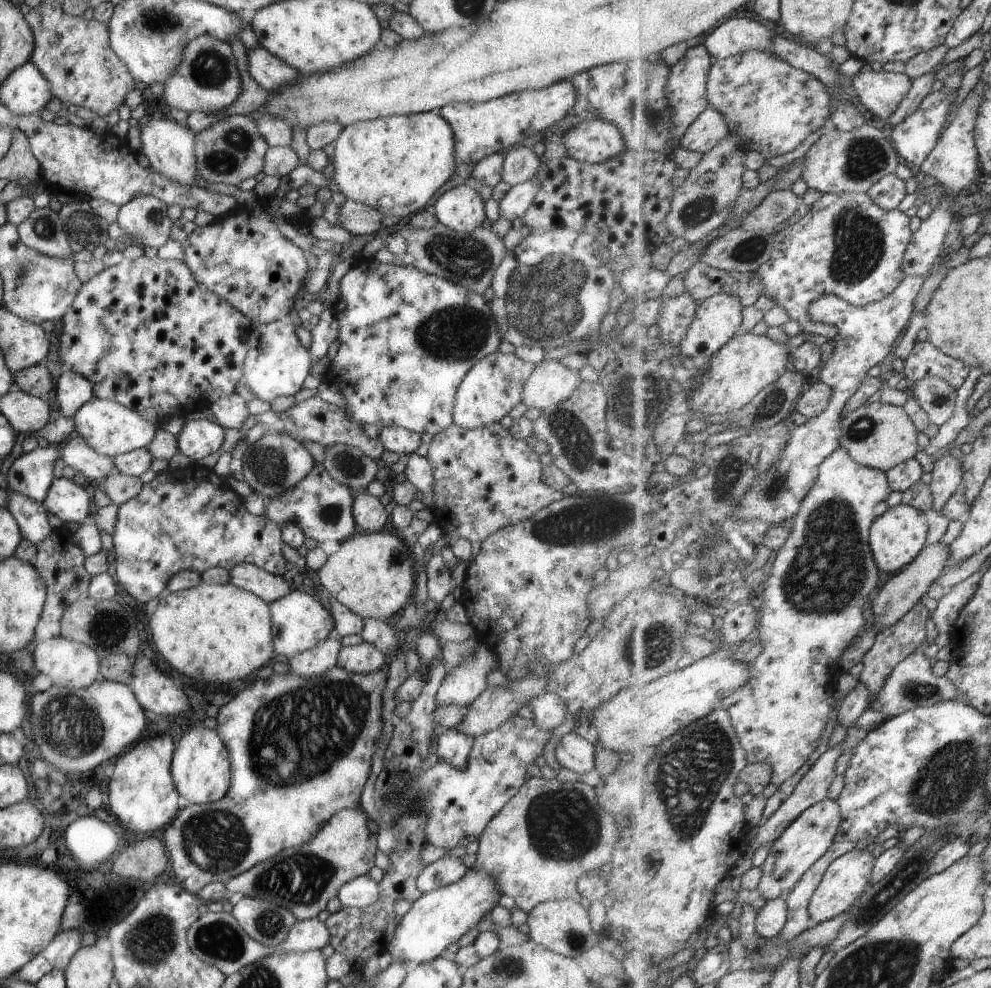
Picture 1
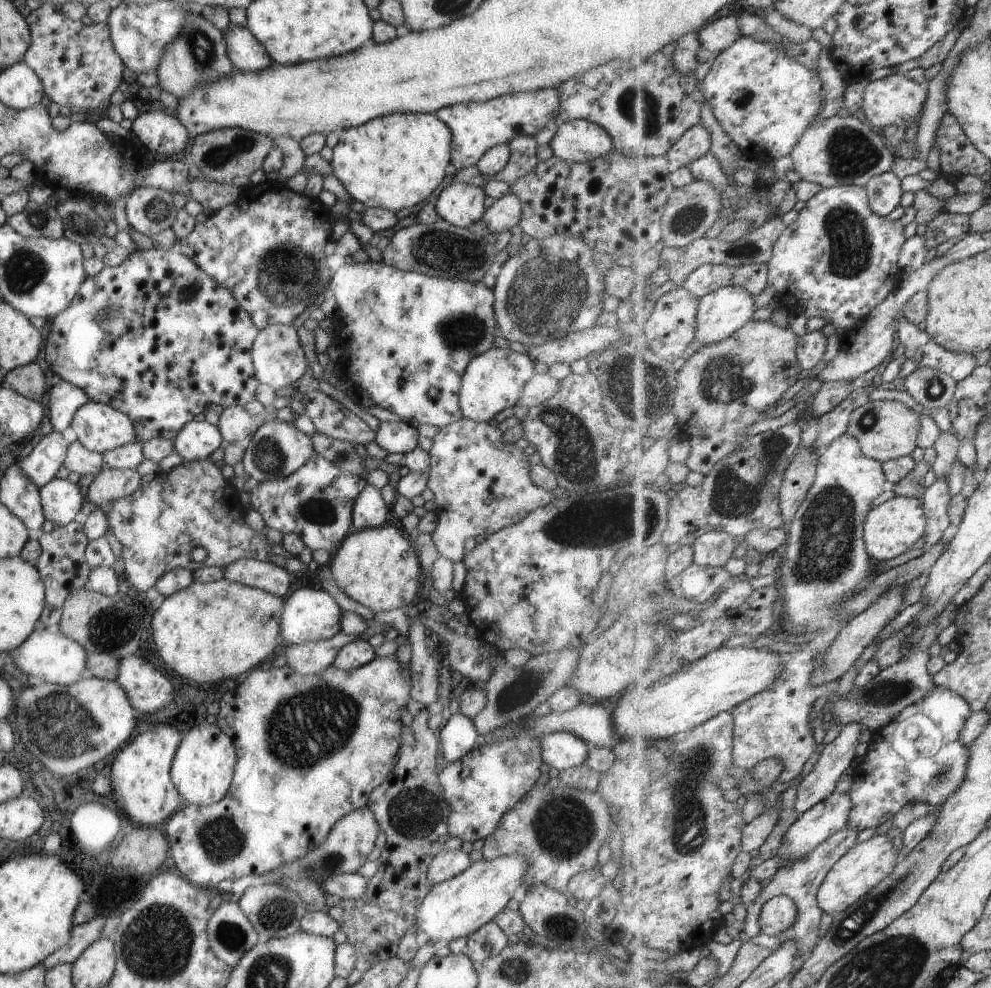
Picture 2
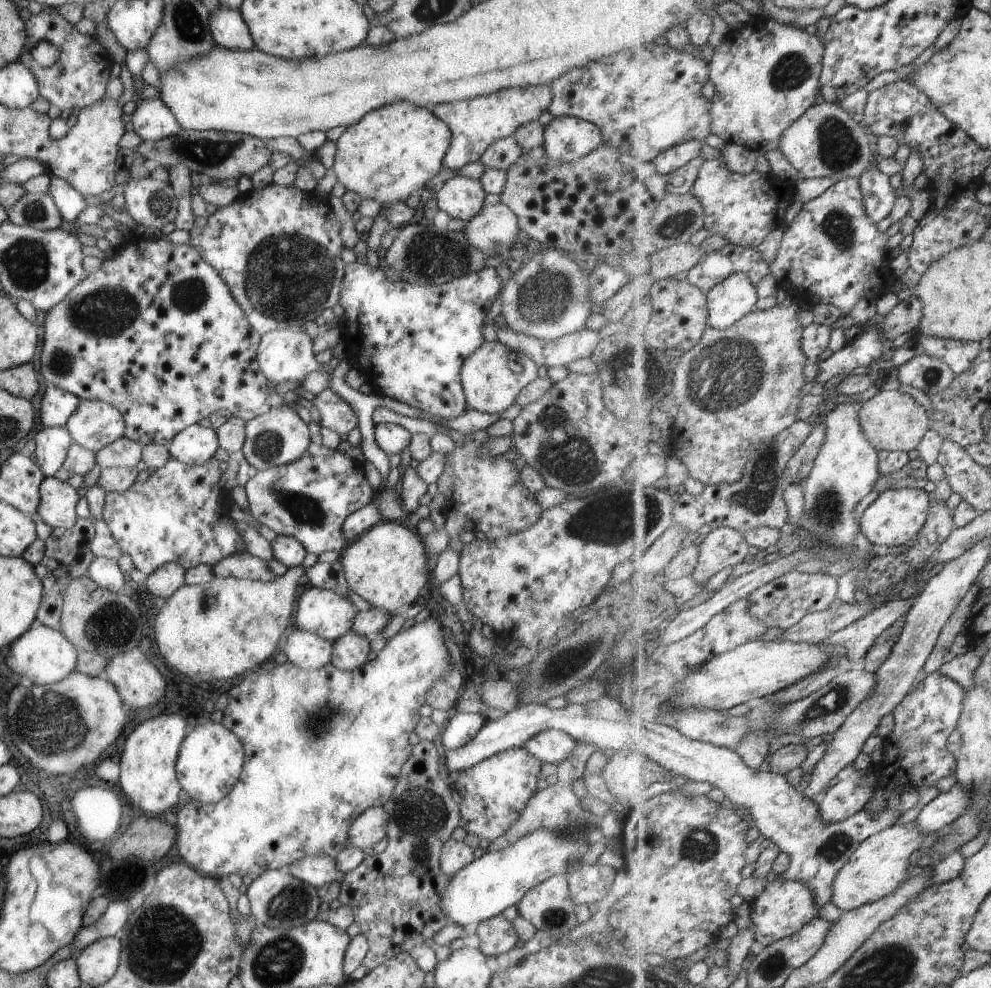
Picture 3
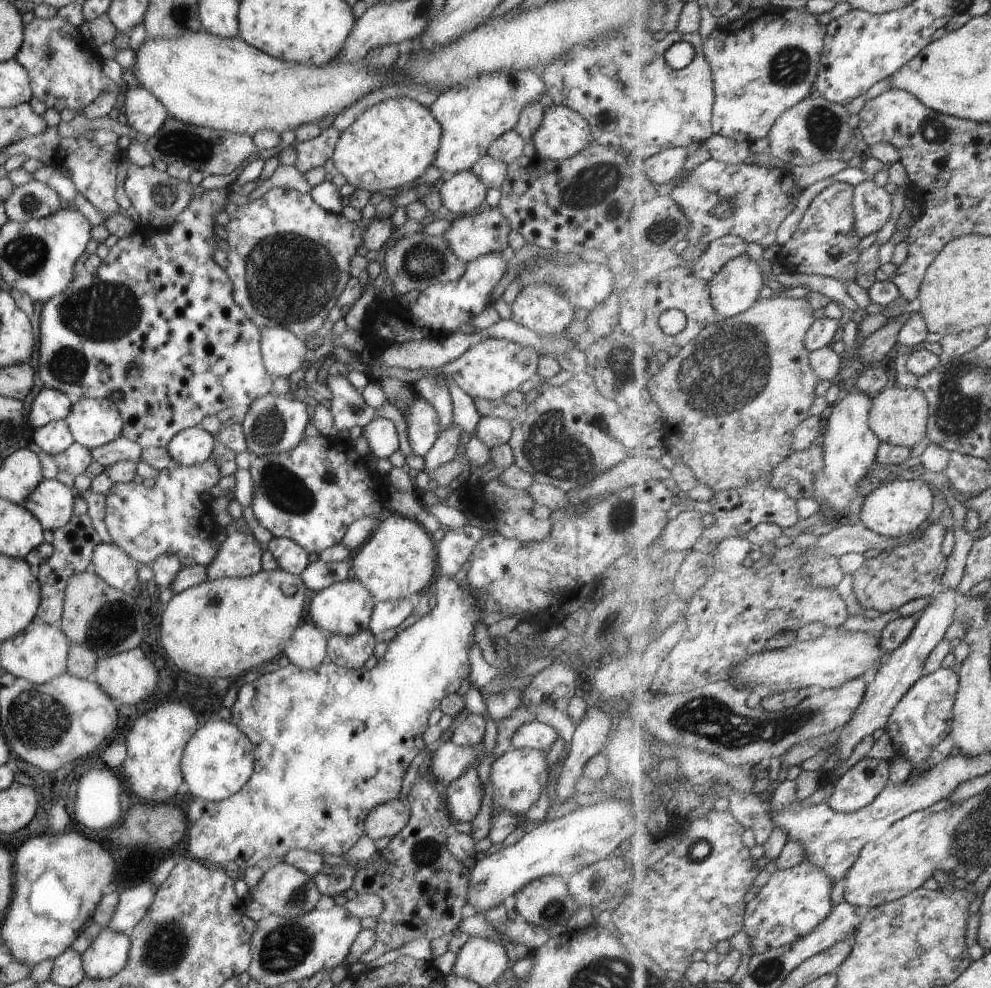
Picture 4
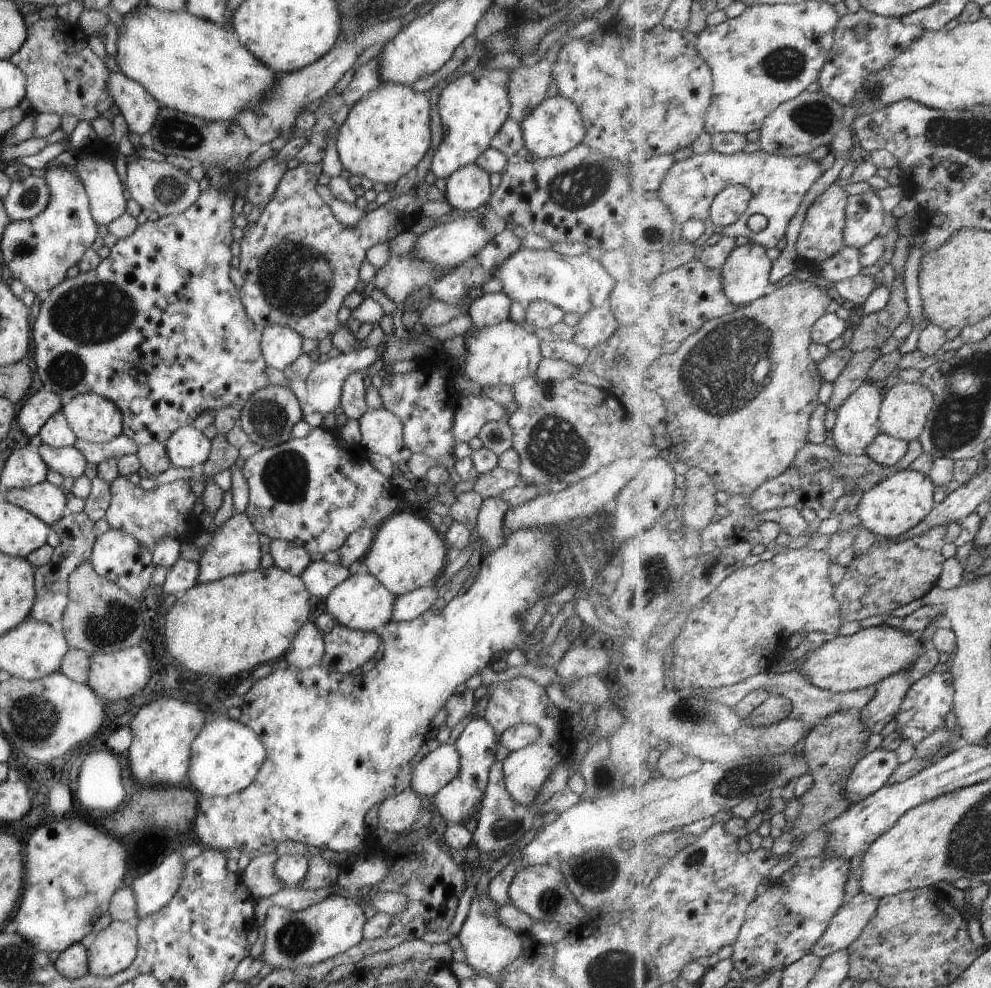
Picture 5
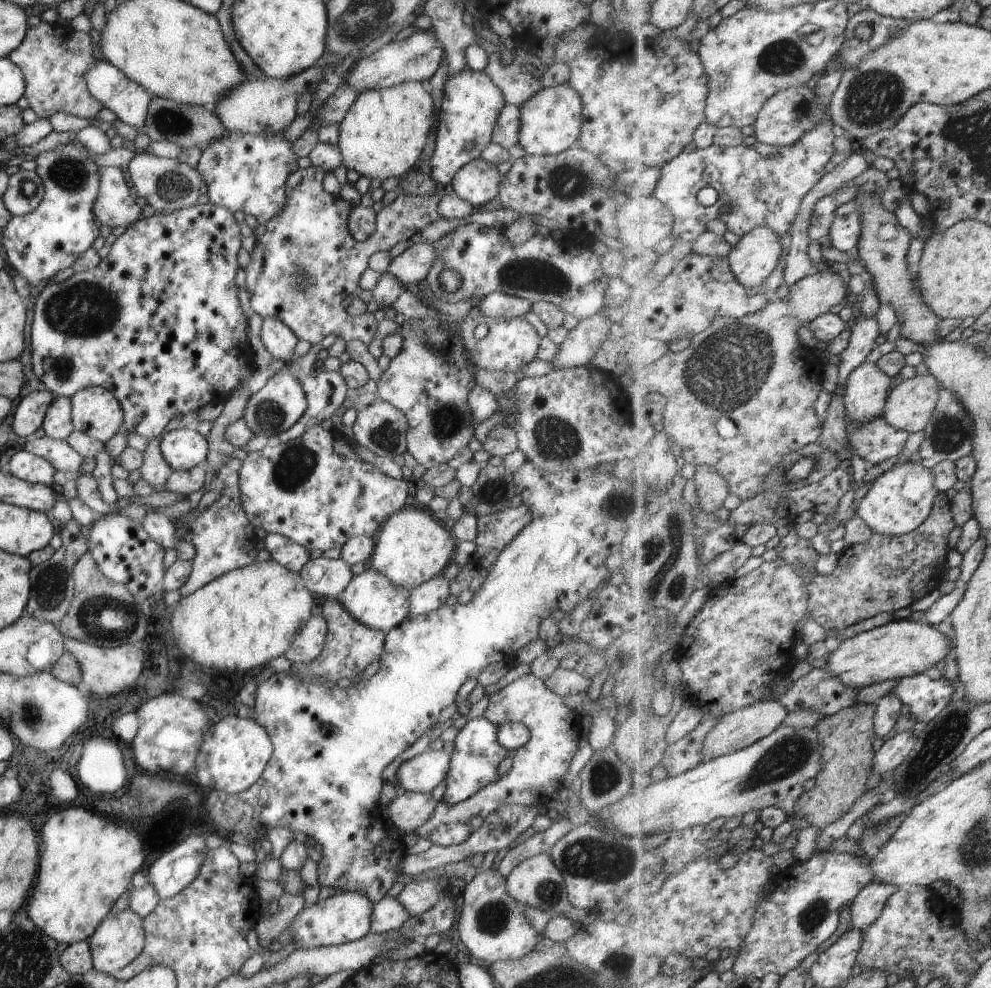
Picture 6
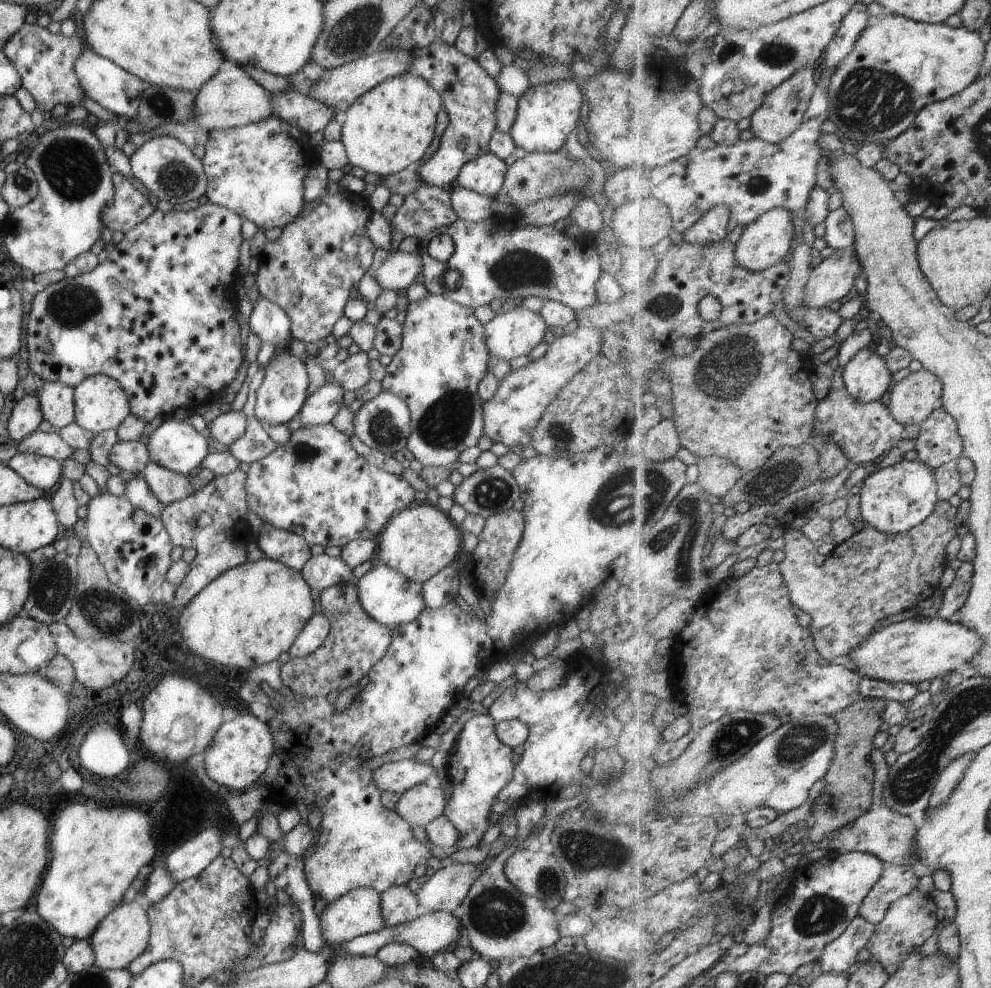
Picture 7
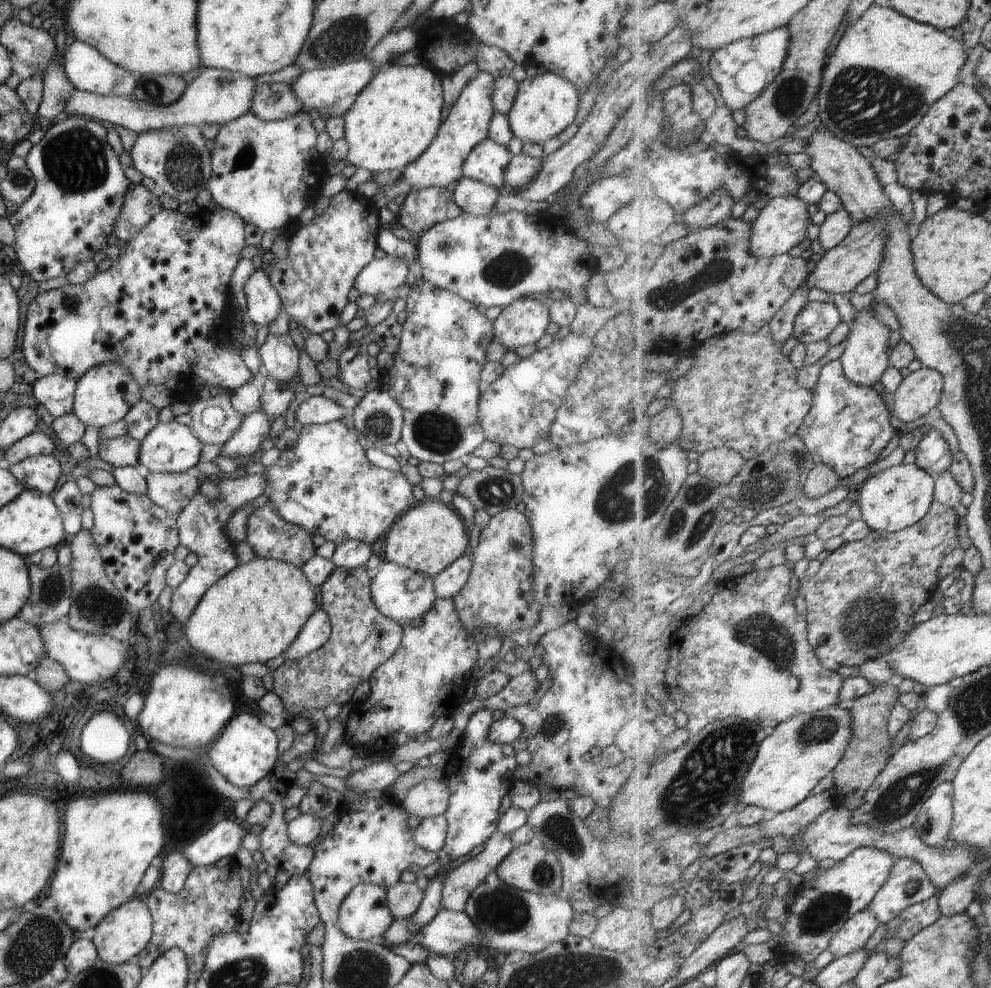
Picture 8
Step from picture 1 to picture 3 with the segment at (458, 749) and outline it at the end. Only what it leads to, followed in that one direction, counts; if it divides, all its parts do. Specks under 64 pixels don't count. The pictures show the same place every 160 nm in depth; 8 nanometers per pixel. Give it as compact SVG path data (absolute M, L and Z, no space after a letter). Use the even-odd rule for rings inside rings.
M455 713L449 716L445 730L441 733L441 750L455 750L466 744L483 726L484 720L480 714Z

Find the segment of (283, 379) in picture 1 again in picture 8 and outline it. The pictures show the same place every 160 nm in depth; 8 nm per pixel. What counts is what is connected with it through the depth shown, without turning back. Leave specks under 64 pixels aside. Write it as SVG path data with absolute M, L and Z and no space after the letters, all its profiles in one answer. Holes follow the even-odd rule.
M261 269L254 270L247 278L243 292L246 297L245 320L261 327L277 316L281 308L279 295Z

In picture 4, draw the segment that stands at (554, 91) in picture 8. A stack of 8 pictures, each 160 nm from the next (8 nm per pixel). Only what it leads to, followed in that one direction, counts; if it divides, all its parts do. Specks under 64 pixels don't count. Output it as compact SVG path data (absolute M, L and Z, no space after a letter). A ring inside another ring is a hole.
M551 104L531 135L535 155L543 160L565 160L590 143L589 124L573 110Z

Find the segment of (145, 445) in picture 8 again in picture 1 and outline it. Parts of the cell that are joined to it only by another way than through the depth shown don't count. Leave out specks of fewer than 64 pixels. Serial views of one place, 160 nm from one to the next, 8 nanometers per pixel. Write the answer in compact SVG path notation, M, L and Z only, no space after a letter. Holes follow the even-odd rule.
M192 417L191 420L185 420L182 430L176 434L177 450L185 456L188 456L194 463L206 454L217 450L223 442L223 430L217 423L210 423L206 419Z

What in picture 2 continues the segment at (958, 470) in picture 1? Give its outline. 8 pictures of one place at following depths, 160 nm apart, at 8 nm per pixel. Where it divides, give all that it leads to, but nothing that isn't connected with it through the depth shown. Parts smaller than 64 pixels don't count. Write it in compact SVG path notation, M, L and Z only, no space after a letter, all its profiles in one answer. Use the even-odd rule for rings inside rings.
M936 480L925 492L921 499L924 504L924 510L928 516L928 533L926 534L927 544L924 544L925 550L929 551L933 546L943 540L945 530L952 525L948 514L951 503L951 494L949 494L949 484L947 480Z

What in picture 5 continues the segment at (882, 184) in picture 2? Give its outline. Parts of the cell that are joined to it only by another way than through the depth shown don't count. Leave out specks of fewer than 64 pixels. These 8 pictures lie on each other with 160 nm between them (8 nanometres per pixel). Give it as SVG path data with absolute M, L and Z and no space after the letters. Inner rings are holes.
M873 191L851 195L846 206L844 239L846 246L863 249L885 233L885 208Z

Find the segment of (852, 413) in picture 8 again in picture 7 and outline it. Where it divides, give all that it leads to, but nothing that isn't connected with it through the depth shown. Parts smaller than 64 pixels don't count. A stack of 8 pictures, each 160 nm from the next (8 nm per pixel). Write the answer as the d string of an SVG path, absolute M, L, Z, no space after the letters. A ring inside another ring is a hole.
M865 329L862 333L855 332L851 335L841 346L840 350L837 352L838 367L833 373L831 386L827 396L824 399L818 401L816 406L816 420L814 422L814 431L812 432L813 446L815 449L820 450L820 448L826 443L835 442L841 447L845 456L851 461L857 464L862 464L865 467L870 467L873 460L877 460L881 454L893 450L903 438L906 436L903 434L905 432L905 426L892 415L892 410L889 406L885 406L881 401L873 401L870 403L864 403L859 399L853 398L852 395L848 394L848 387L844 383L844 370L847 363L859 352L862 348L865 348L871 344L873 341L873 335L869 329Z

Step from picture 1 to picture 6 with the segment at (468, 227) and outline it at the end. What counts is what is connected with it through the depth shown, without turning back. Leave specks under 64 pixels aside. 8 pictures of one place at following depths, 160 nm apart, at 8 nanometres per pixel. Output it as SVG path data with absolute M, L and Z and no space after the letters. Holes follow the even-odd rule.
M480 157L463 164L453 174L450 184L455 196L469 202L471 207L481 207L497 197L501 176L493 164Z

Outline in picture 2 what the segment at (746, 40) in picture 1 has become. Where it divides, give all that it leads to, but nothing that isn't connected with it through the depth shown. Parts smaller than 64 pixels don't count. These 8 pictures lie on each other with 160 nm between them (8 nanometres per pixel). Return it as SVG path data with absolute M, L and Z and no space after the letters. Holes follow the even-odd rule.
M730 15L712 20L704 28L701 28L698 36L705 49L717 54L725 52L739 38L743 38L743 34L739 30L738 18Z

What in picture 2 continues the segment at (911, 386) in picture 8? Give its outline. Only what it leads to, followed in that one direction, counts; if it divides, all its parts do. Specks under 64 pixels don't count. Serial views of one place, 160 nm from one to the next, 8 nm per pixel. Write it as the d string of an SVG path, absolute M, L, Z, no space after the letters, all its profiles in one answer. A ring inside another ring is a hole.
M865 401L851 414L849 422L849 436L857 438L861 450L864 450L865 456L877 462L885 463L897 458L909 456L915 448L918 447L920 438L921 418L917 412L913 412L909 406L903 402L896 401Z

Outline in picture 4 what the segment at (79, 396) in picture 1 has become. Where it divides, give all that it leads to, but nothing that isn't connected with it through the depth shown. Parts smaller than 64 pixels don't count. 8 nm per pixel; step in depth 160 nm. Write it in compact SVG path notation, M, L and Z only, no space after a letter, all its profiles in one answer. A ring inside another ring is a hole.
M42 389L31 402L31 408L27 414L30 431L49 424L49 422L65 420L71 406L69 398L64 393L53 389Z

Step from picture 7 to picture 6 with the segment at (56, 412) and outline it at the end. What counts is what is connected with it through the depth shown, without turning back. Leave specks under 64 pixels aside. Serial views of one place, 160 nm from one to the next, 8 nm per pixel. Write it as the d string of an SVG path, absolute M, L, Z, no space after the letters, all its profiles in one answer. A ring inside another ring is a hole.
M54 397L45 412L42 428L45 436L65 440L73 432L70 416L70 398Z

